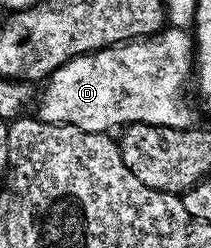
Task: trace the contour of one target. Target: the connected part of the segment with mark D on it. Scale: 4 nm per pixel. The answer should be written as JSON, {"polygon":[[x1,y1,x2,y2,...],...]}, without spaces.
{"polygon":[[165,28,151,38,136,38,120,46,108,46,64,62,48,75,43,83,44,95,39,95,38,116,43,122,61,122,86,132,103,134,125,124,145,122,148,126,169,126,187,130,193,125,192,110,184,99,184,85,194,74,194,38,187,29]]}

